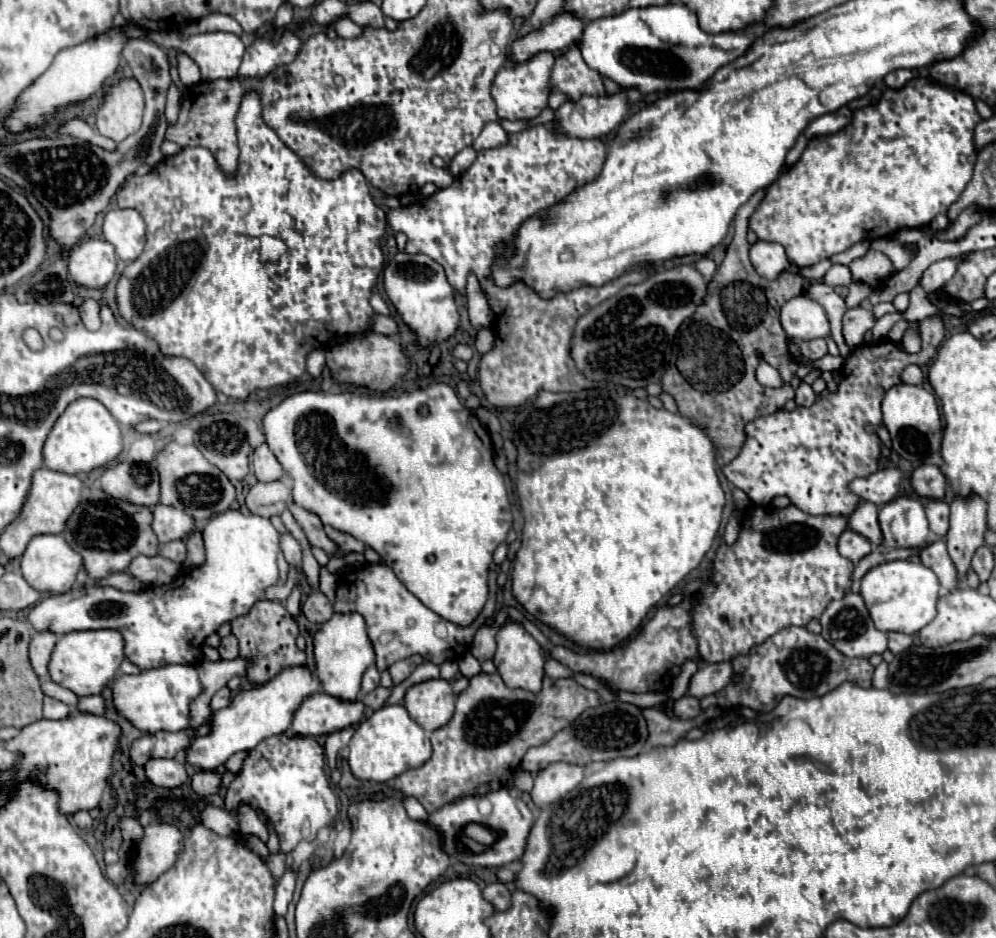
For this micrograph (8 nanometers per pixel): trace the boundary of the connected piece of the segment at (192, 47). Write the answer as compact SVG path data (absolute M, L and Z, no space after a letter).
M149 31L148 39L166 49L177 48L183 50L189 58L195 60L195 64L201 70L203 80L217 80L217 78L235 78L241 58L243 58L243 42L239 36L229 34L229 32L207 32L207 34L197 34L189 36L186 40L181 40L176 32L173 31Z

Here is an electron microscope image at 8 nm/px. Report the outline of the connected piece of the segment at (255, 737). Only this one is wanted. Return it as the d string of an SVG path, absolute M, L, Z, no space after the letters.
M285 668L275 680L255 686L247 692L239 692L229 706L217 710L209 722L209 732L205 736L195 736L185 752L187 764L197 770L217 770L223 766L235 752L253 750L261 740L281 734L289 728L291 716L295 708L299 708L301 700L311 696L317 690L317 678L305 668Z

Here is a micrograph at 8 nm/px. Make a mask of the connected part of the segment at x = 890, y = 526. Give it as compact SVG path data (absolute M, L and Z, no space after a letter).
M905 496L879 508L879 526L889 548L921 548L931 536L921 502Z

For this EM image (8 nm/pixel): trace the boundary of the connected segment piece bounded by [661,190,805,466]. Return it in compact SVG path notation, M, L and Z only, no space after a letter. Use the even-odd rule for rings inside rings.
M757 190L751 200L739 208L735 216L733 242L711 280L707 300L677 332L675 366L687 382L661 382L663 390L675 398L681 416L689 418L711 438L719 466L729 464L739 454L747 438L745 426L749 422L783 408L785 402L795 396L789 380L797 372L797 362L787 350L787 336L779 324L779 306L775 298L783 298L785 304L799 296L805 284L799 274L789 272L781 272L775 280L767 280L757 274L749 260L749 218L765 198L765 192L767 190ZM761 360L767 360L779 370L785 382L785 400L783 396L765 396L763 386L755 380L755 368Z

